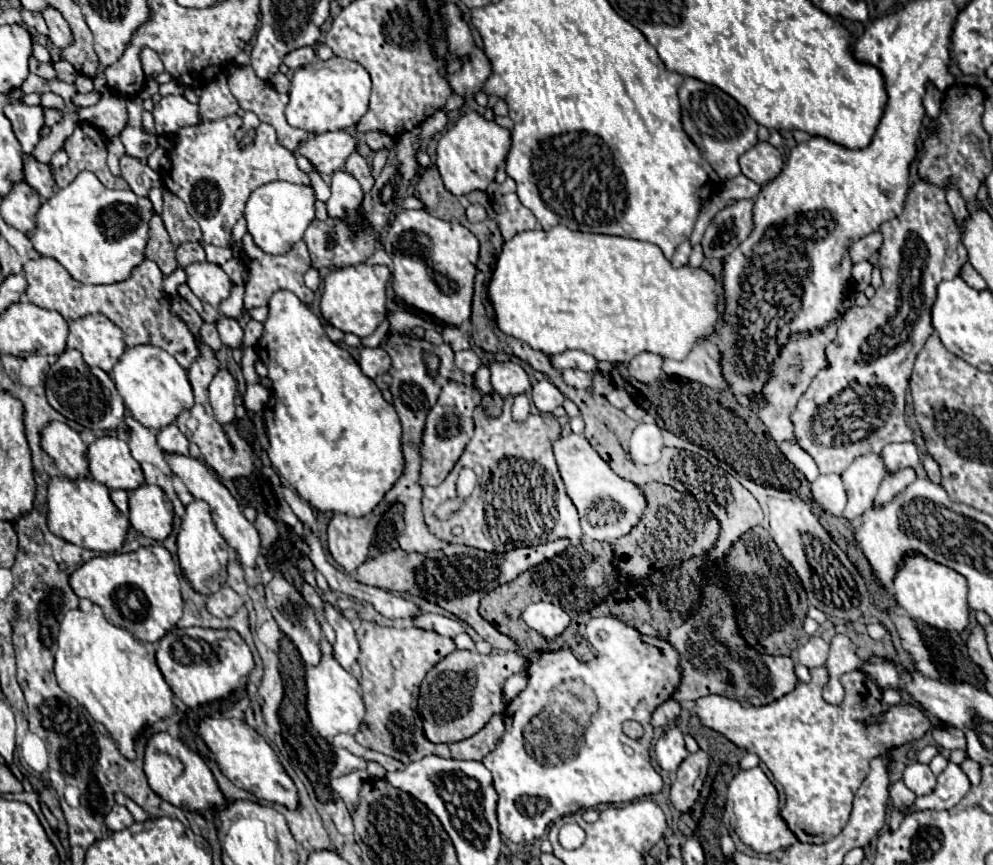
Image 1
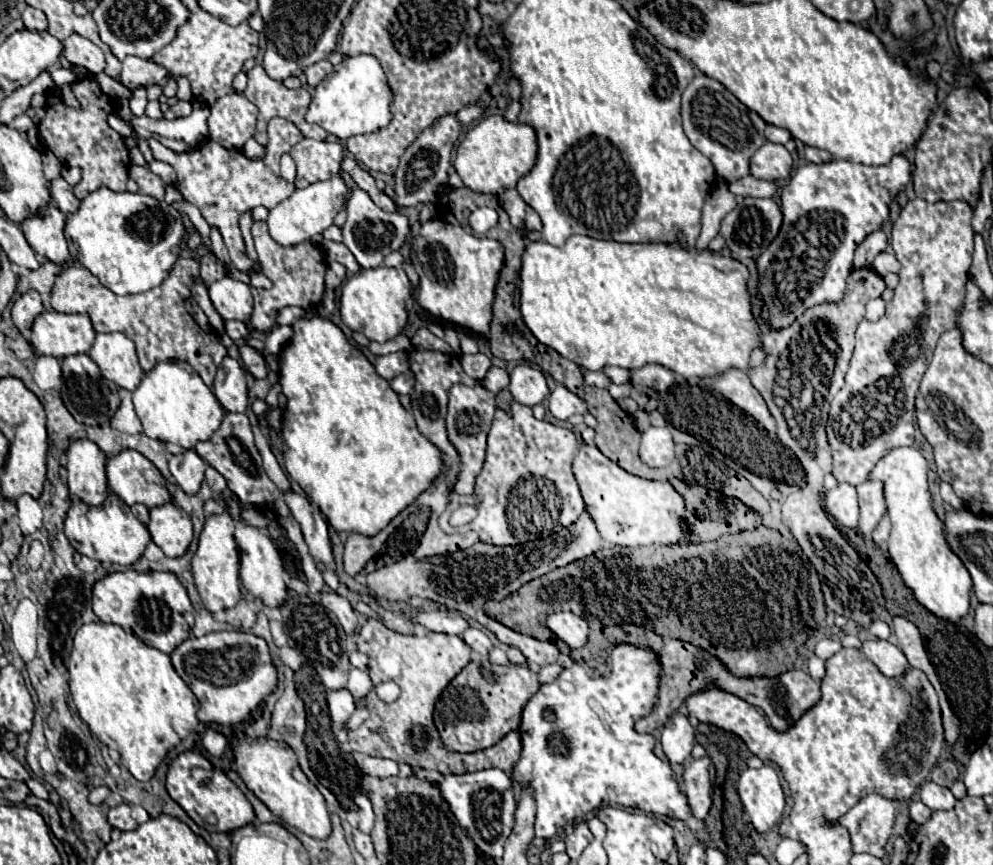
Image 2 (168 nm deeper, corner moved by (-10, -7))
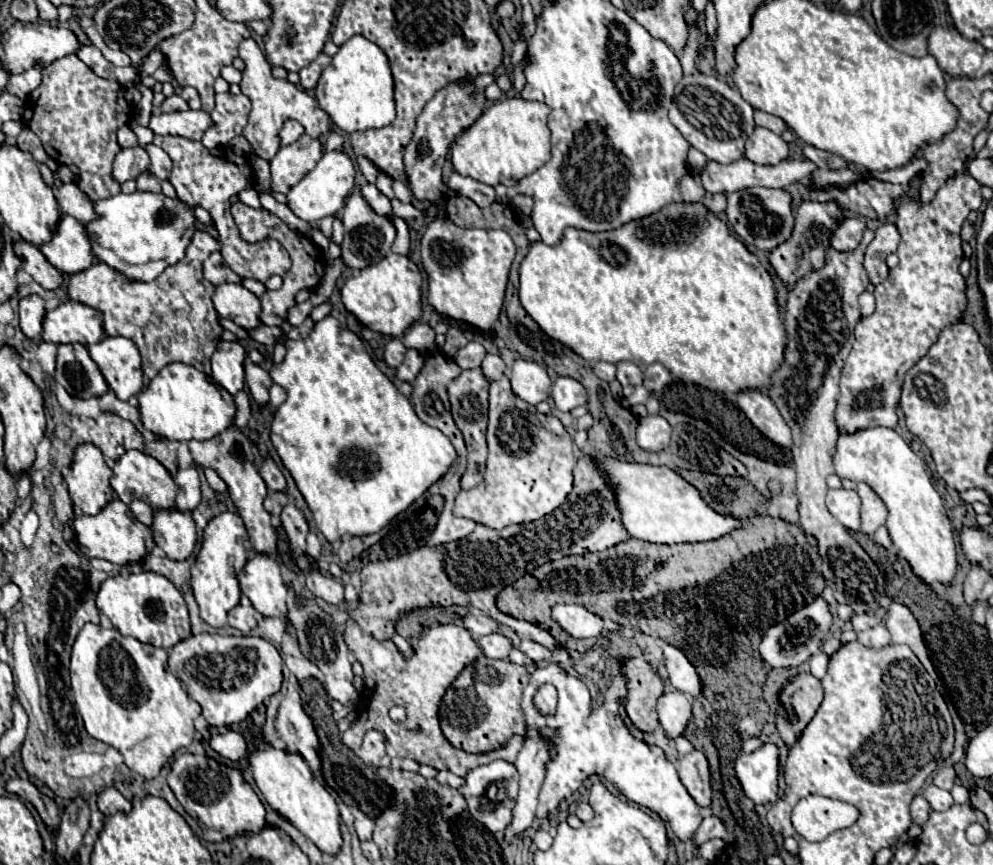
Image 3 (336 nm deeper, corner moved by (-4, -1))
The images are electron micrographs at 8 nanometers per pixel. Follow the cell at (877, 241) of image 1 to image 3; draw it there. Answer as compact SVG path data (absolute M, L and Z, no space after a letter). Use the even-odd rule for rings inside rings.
M847 217L845 221L841 221L837 233L833 233L833 249L841 251L841 253L849 253L855 251L857 245L861 243L865 231L865 221L859 217Z

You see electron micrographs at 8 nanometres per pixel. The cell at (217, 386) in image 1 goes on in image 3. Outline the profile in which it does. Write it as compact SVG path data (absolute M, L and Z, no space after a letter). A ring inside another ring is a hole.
M219 341L217 351L211 357L213 381L231 395L235 395L245 385L243 361L245 361L245 349L239 343Z

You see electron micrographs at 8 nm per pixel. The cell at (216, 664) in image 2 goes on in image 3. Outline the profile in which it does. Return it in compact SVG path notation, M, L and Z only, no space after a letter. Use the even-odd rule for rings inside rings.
M207 633L191 635L169 649L169 669L181 681L189 697L201 705L201 715L207 719L207 723L215 727L243 721L259 703L265 701L265 697L271 697L273 693L277 693L283 681L283 673L281 673L283 661L279 651L273 647L273 643L261 637L251 637L251 635L241 635L241 637L207 635Z

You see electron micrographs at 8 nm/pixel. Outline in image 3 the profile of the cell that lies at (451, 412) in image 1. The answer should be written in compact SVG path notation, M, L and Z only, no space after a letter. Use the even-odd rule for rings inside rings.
M481 369L463 371L457 379L453 379L447 387L449 401L451 401L451 415L457 425L457 429L463 433L465 445L467 445L467 469L461 477L463 489L473 489L479 483L479 473L483 479L485 473L485 459L487 459L487 443L485 443L485 429L487 429L487 389L489 381L483 377Z

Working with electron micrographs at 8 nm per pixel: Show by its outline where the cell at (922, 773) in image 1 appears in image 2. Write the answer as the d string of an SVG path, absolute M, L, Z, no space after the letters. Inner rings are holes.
M925 781L921 785L921 801L933 811L937 811L937 809L949 811L957 803L957 799L953 797L953 793L947 787L939 787L933 781Z

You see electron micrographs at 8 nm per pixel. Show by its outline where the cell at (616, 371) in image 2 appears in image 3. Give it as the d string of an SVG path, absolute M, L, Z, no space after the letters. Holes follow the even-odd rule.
M621 361L615 367L617 367L617 381L623 387L625 385L641 385L641 381L643 381L641 367L637 367L635 363L629 363L629 361Z

